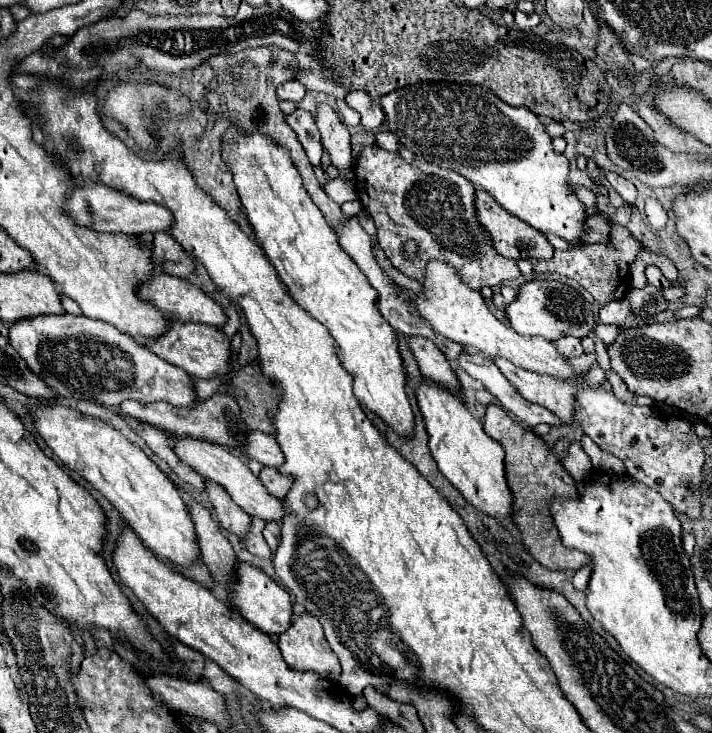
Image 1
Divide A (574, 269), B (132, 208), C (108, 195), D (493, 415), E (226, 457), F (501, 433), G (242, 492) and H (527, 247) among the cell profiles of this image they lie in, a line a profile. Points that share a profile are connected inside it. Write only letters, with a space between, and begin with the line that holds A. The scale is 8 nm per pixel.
A
B C
D F
E G
H

